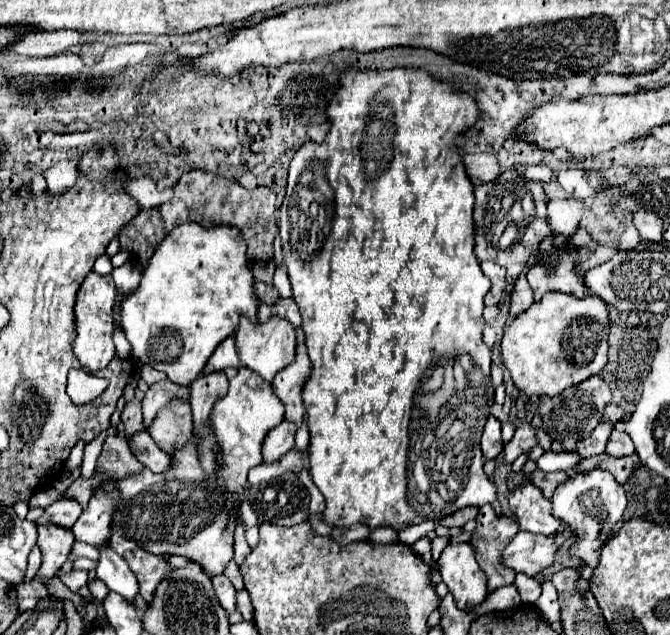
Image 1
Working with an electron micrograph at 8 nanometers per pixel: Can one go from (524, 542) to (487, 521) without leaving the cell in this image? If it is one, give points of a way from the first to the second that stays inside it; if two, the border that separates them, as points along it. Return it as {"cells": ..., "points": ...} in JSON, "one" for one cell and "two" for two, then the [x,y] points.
{"cells":"two","points":[[516,574],[509,568],[504,568],[498,562],[498,558],[501,556],[502,550],[515,538],[515,535],[520,530]]}

